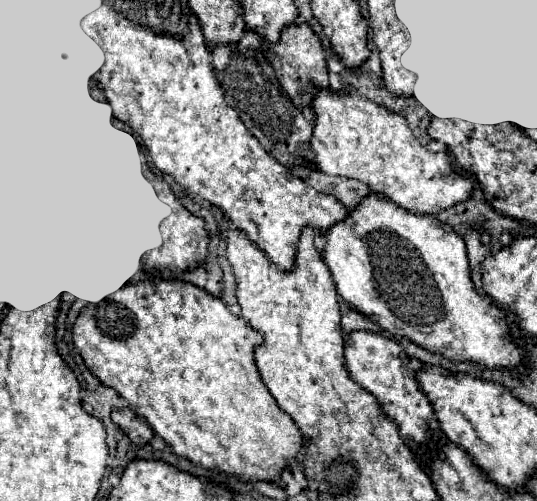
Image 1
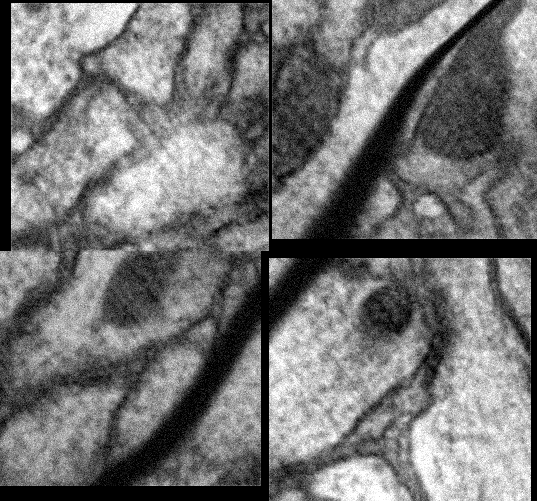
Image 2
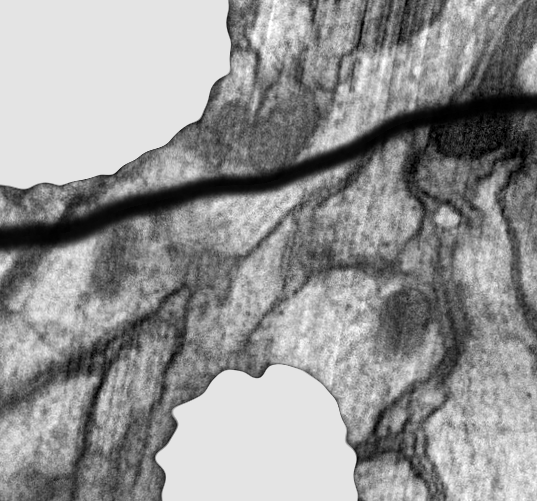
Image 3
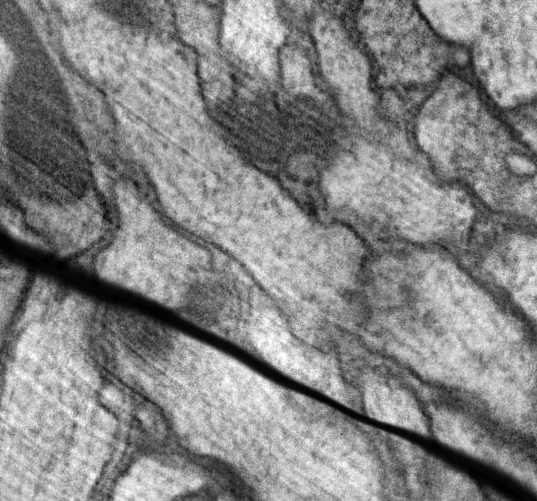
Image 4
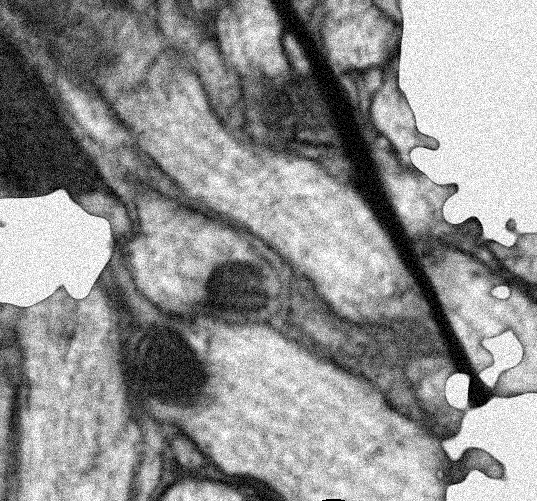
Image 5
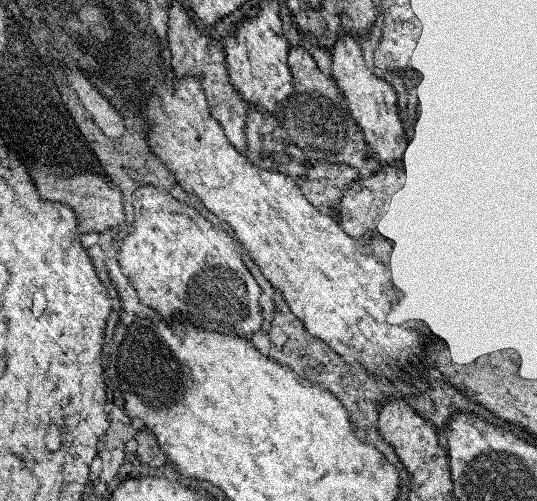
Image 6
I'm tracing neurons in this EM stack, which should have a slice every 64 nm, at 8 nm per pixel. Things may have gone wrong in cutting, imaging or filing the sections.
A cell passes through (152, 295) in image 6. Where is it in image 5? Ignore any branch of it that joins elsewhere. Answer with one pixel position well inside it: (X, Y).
(183, 263)

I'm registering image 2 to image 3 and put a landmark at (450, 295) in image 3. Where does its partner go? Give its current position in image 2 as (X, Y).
(424, 300)

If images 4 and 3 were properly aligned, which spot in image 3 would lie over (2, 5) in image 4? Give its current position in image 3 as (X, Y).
(534, 12)

